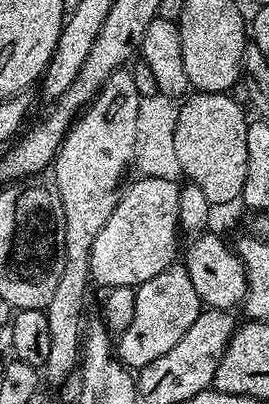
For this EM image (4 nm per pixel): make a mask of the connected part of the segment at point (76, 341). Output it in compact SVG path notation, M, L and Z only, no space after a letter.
M118 70L111 74L111 78L107 78L107 82L97 92L97 96L93 101L85 105L80 116L73 121L73 124L69 127L69 133L63 138L61 143L61 149L57 151L57 157L53 159L51 165L51 173L53 172L52 183L55 185L59 198L61 199L61 205L63 206L63 214L65 215L65 239L63 241L63 259L61 262L61 277L59 282L55 285L55 294L51 294L51 302L46 306L43 311L47 314L47 323L51 330L51 354L47 354L47 362L43 369L43 380L46 385L48 384L61 384L69 375L74 375L75 369L79 364L79 357L81 354L81 333L83 331L83 315L81 311L85 308L85 295L88 294L89 288L91 289L91 277L89 274L89 251L91 246L95 242L95 238L99 238L99 230L103 230L103 226L107 222L107 218L111 218L111 214L115 210L115 206L121 201L121 194L123 191L123 185L126 183L125 175L130 175L133 168L133 155L135 154L135 118L137 118L139 111L139 104L141 100L139 90L135 90L135 78L132 71Z

